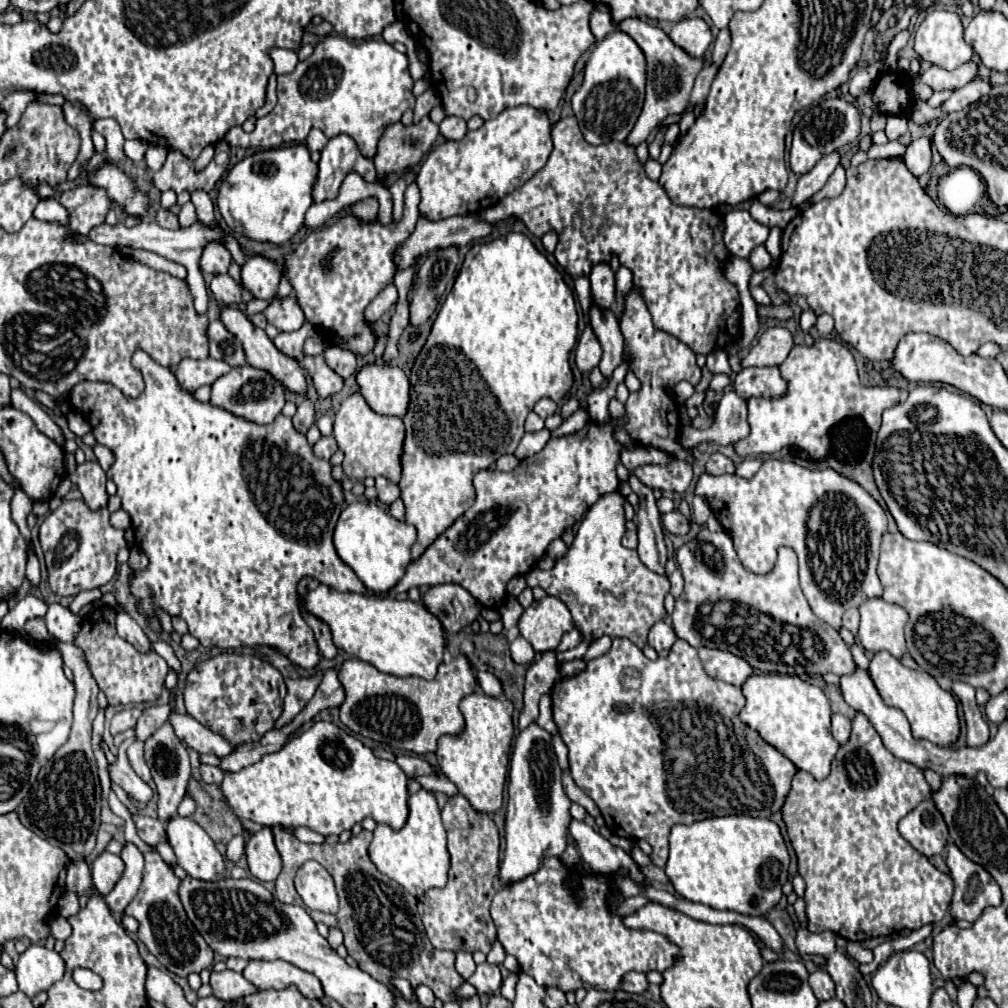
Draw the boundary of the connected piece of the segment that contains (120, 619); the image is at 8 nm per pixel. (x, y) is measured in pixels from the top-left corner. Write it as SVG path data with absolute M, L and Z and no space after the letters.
M122 610L116 612L116 632L118 632L120 638L124 638L126 642L134 644L142 652L148 652L152 648L152 644L148 642L144 630L126 612L122 612Z

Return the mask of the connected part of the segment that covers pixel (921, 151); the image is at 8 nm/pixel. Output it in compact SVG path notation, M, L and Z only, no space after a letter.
M920 136L910 142L906 154L904 154L904 164L914 176L922 176L928 172L932 162L932 148L930 140L926 136Z

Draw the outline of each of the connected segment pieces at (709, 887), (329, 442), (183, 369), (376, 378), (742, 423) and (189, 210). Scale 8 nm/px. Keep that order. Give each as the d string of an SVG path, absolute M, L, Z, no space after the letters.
M724 816L706 818L694 824L678 824L670 832L670 858L666 874L676 892L690 902L710 906L714 910L732 910L746 916L764 916L782 898L782 886L788 882L790 856L780 828L772 820L752 816Z
M322 436L316 444L314 444L314 454L318 458L324 458L324 460L330 460L330 456L338 450L338 444L332 436Z
M184 358L178 368L174 370L180 386L184 390L196 390L204 384L214 384L220 376L230 372L232 366L224 360L214 360L214 358L204 358L204 360L194 360L194 358Z
M368 364L356 374L356 380L360 384L360 394L374 412L404 418L410 402L410 380L400 368Z
M726 392L722 398L722 412L714 416L712 426L706 430L684 426L680 434L680 444L684 444L684 448L696 448L700 442L716 442L720 446L736 444L750 434L746 416L746 402L736 396L736 392Z
M186 202L186 204L182 206L182 210L180 210L178 216L180 216L180 226L182 226L182 228L188 228L188 224L194 224L194 222L198 220L196 208L194 208L192 202Z

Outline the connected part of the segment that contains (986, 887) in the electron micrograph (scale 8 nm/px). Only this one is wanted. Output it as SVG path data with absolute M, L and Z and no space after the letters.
M954 844L948 846L946 864L954 880L950 914L954 920L974 922L986 906L998 906L1002 892L988 872L968 860Z

